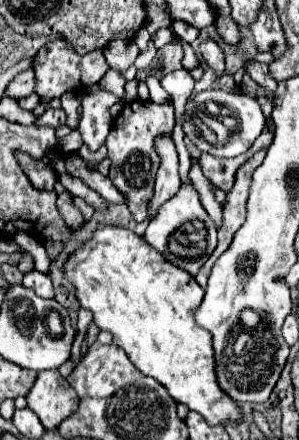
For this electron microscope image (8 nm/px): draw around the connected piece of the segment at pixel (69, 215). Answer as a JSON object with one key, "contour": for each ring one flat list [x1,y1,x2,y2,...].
{"contour":[[64,191,64,193,58,195,58,211,60,211,60,215,62,215,62,219,66,221,68,227,72,227,72,229,78,231,84,225,84,215,80,213,80,209,74,207,72,195,68,191]]}

